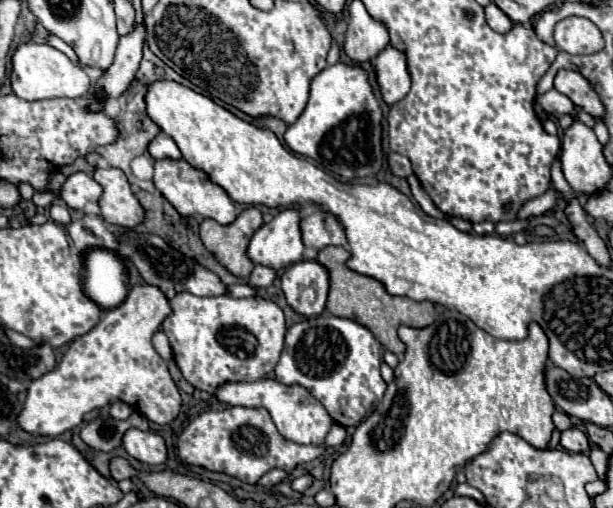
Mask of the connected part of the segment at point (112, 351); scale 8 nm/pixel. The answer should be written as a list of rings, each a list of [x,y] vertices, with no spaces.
[[[140,284],[130,288],[122,306],[108,310],[88,334],[70,344],[54,370],[30,384],[26,402],[16,416],[16,428],[36,436],[56,438],[78,426],[90,410],[116,400],[130,404],[156,424],[170,424],[180,412],[182,398],[166,362],[152,346],[152,334],[170,312],[170,302],[156,286]]]

